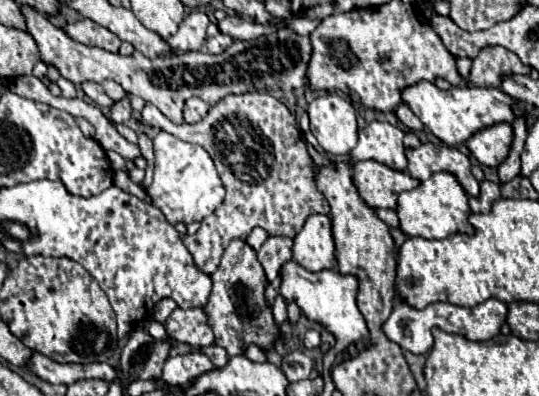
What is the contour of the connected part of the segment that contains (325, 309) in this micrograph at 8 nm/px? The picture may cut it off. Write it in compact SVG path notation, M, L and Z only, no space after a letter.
M286 262L280 270L282 276L282 286L280 294L284 296L286 302L296 300L300 306L302 314L308 316L310 320L316 320L324 324L334 336L336 336L336 346L327 352L323 357L324 375L329 375L338 353L342 352L348 344L358 342L368 338L366 322L356 306L356 292L358 292L358 280L354 276L342 276L336 270L322 270L322 272L308 272L296 262Z

